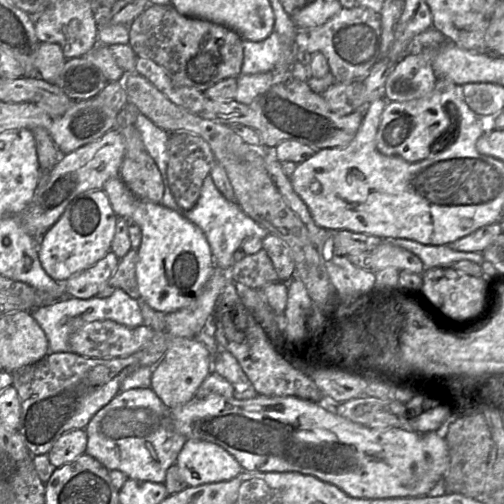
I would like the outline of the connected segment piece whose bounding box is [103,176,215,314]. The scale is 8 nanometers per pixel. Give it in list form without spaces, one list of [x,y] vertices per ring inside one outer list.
[[[119,176],[108,179],[103,190],[116,216],[132,218],[141,229],[135,270],[140,299],[165,314],[193,304],[215,266],[203,231],[181,212],[136,197]]]

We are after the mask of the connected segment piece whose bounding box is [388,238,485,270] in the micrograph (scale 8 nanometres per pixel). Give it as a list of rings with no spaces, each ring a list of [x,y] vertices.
[[[402,238],[390,239],[388,241],[417,255],[423,263],[424,270],[435,267],[451,267],[460,260],[470,260],[480,266],[485,261],[480,252],[456,251],[448,245],[424,245]]]

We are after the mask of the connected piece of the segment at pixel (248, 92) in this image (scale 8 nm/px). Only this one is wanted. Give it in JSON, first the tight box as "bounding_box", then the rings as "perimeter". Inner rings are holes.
{"bounding_box":[234,69,291,104],"perimeter":[[[273,69],[259,74],[240,74],[237,77],[237,91],[234,100],[239,103],[249,104],[256,97],[265,93],[271,86],[284,82],[289,78],[291,78],[291,70]]]}

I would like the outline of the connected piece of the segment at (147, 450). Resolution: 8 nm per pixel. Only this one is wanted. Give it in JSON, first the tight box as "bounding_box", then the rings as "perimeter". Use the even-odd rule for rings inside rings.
{"bounding_box":[85,388,187,483],"perimeter":[[[149,388],[119,391],[85,427],[85,453],[97,459],[109,471],[119,470],[128,478],[164,483],[168,468],[175,464],[187,438],[172,425],[172,412]]]}

